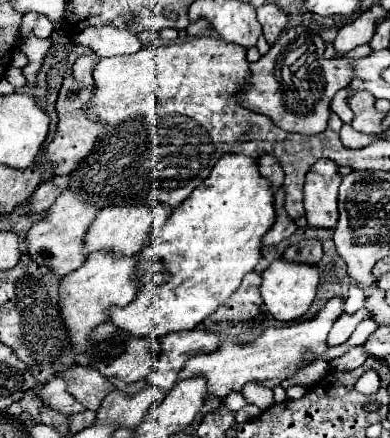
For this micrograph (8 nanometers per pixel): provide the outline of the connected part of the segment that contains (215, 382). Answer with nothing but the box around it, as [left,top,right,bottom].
[177,298,343,400]

